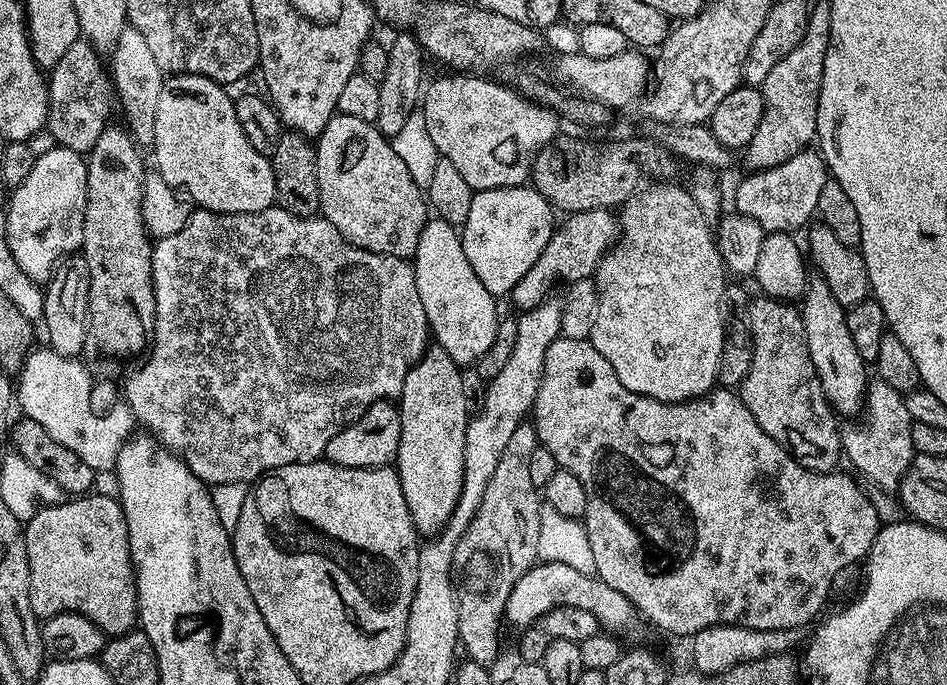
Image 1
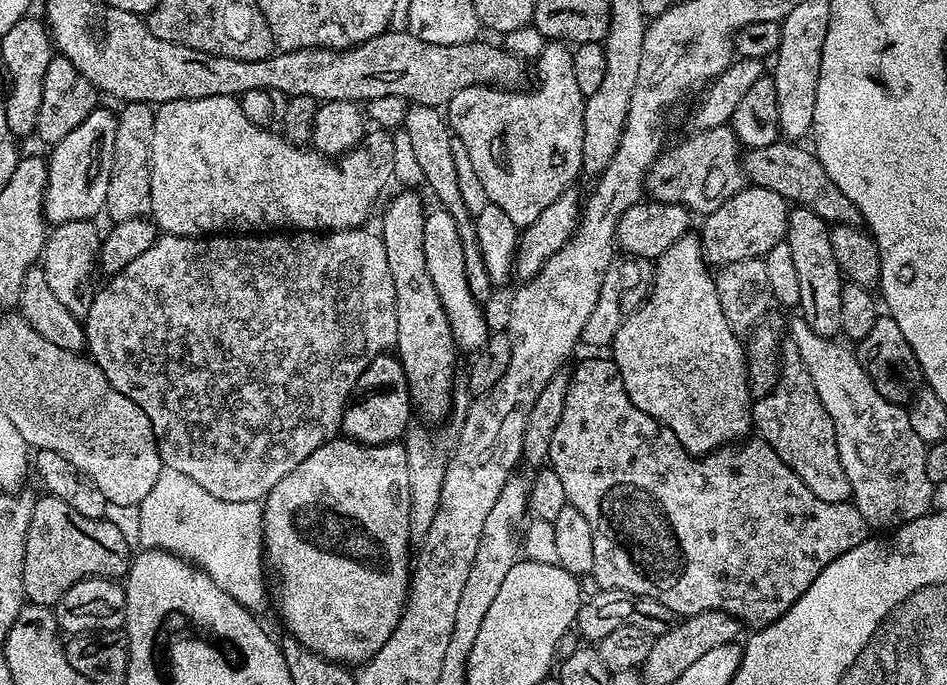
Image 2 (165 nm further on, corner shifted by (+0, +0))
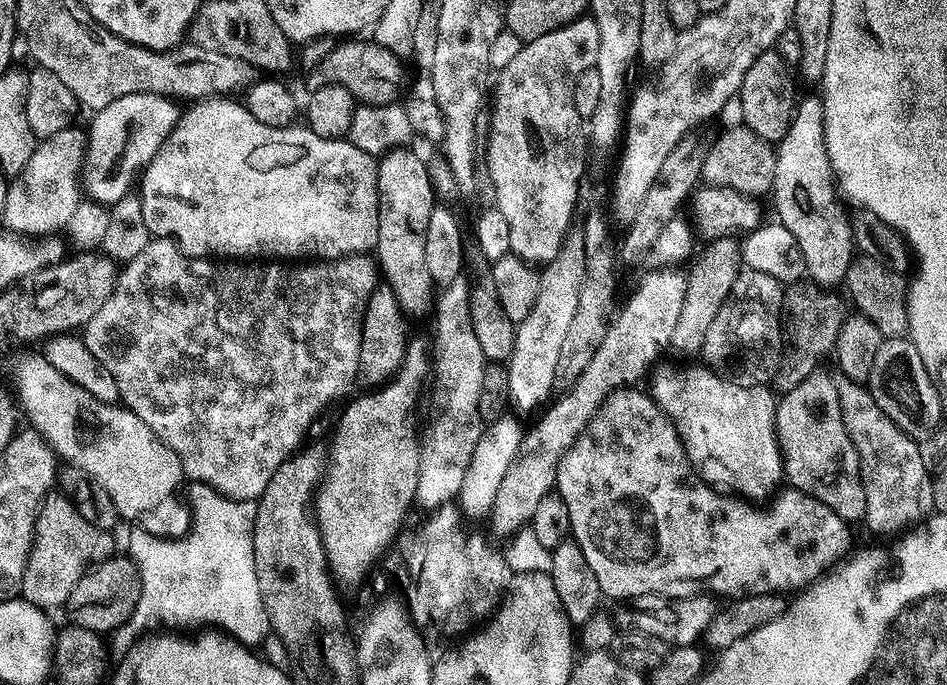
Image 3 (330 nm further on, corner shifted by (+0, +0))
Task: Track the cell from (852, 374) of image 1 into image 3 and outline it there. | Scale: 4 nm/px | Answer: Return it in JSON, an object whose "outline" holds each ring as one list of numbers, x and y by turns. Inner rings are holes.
{"outline":[[819,95,808,96,799,101,796,112,792,115,790,130,775,145,776,165,774,166,774,182,770,193,770,201,776,207,775,219,790,234,794,234,798,247,802,250,802,258,806,258,806,273,815,283,821,286,836,286,848,273,848,268,857,251,852,239,852,222,850,212,844,209,845,201,838,191,836,178,832,174,830,154,826,150,826,134,824,133,824,101]]}

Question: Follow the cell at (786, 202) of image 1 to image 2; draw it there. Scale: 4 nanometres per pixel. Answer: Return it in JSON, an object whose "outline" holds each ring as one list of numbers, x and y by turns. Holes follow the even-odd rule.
{"outline":[[745,186,731,196,718,210,703,217,704,225,698,229,704,258,709,265,720,266,763,258,775,244,788,235,789,201,774,190]]}

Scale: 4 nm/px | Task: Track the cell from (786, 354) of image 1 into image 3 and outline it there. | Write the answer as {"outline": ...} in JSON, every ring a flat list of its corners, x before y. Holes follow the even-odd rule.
{"outline":[[817,370,810,374,810,378,798,382,794,390,783,393,776,406,776,440,780,443,780,457,784,460,784,475,791,487,822,502,822,506,828,506,845,522,860,522,864,520,864,512,867,510,866,490,863,489,860,477,859,454,843,425,837,385,837,381,832,381,824,370]]}

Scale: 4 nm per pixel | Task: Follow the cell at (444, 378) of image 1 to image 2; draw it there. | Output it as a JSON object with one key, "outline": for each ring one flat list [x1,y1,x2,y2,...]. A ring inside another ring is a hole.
{"outline":[[400,190,400,193,389,202,384,208,384,221,381,222,380,228,378,227,378,235,380,240,386,246,386,262,390,265,390,278,394,278,394,310,396,311,396,317,398,318,398,338,394,345,395,355,400,361,402,370,406,374,408,379,408,393,412,396,412,407,429,425,436,424,439,420,444,420,448,416,448,411,451,413,454,408,454,387,452,388,452,379,456,376,456,354,458,354,458,348,455,338,452,336,450,322,447,320,446,310,443,309,442,299,438,296,438,290,435,289,434,281,430,276,430,273,426,266,425,251,423,250,423,242,425,241,425,231,423,224,426,215,426,207,422,201,416,197,417,193,412,190]]}

